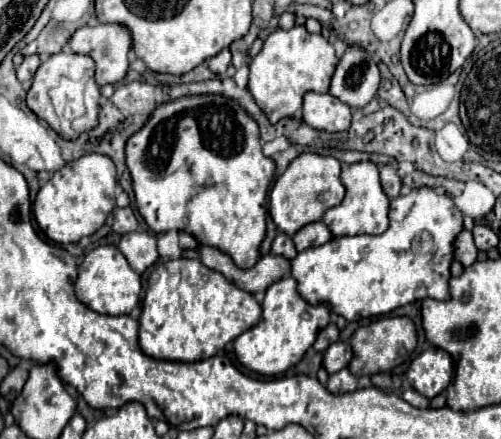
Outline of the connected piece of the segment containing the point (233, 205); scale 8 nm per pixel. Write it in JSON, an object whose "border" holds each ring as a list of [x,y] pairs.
{"border":[[[194,95],[194,97],[184,97],[184,99],[176,99],[172,103],[160,105],[154,111],[152,119],[136,135],[132,135],[132,139],[128,139],[126,163],[128,163],[130,175],[132,175],[132,183],[134,183],[138,211],[150,229],[154,229],[156,233],[170,231],[170,229],[188,231],[198,243],[210,245],[222,253],[228,253],[240,269],[250,269],[256,265],[256,261],[260,259],[260,245],[266,235],[266,195],[268,195],[268,189],[270,189],[270,183],[274,177],[274,161],[262,153],[262,143],[260,143],[260,133],[258,133],[256,121],[250,115],[244,115],[244,109],[236,101],[224,99],[222,95]]]}

